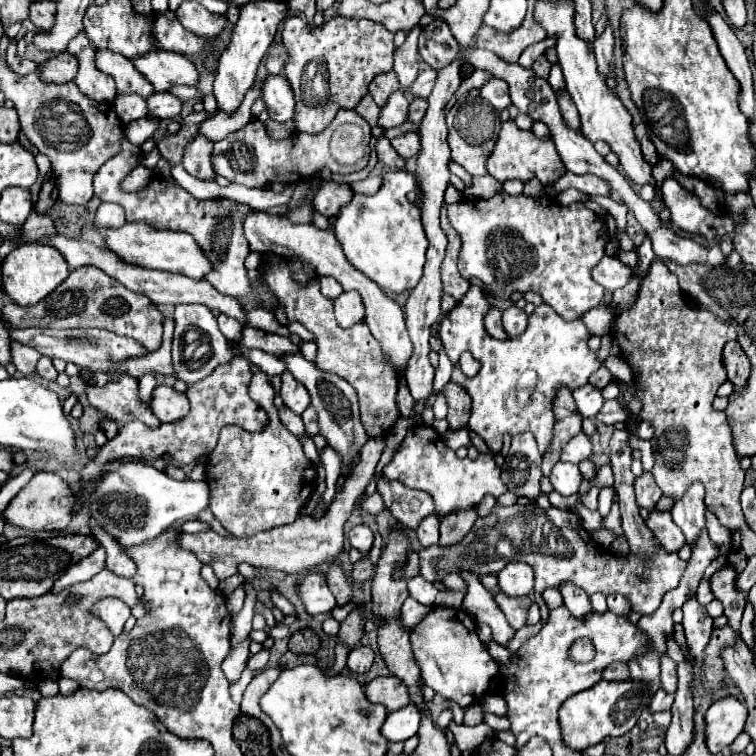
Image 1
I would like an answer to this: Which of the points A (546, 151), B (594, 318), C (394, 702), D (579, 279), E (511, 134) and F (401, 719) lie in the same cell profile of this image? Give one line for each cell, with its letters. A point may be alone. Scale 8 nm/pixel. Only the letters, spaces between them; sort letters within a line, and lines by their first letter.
A E
B
C
D
F

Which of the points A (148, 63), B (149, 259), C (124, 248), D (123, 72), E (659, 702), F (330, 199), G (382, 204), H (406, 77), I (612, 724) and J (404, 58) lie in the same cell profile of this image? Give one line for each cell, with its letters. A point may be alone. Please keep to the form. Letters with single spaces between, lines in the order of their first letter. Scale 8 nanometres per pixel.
A
B C
D
E
F
G
H J
I

